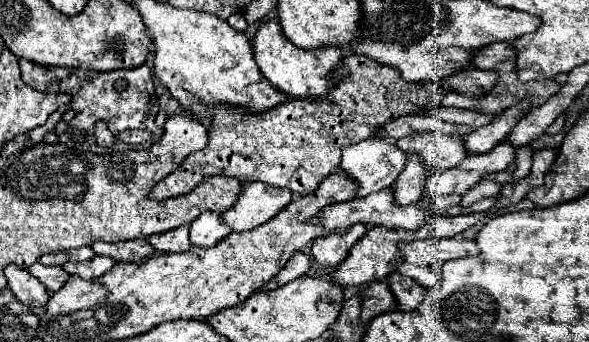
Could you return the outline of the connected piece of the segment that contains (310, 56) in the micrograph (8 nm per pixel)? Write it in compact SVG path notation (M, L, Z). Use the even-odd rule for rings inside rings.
M269 19L265 21L253 41L253 57L257 67L261 69L263 77L281 93L287 93L291 97L321 97L329 91L329 81L327 77L331 75L331 71L341 63L343 53L339 47L335 45L327 45L327 47L317 47L317 49L299 49L295 47L291 41L285 39L285 35L279 29L279 23Z

